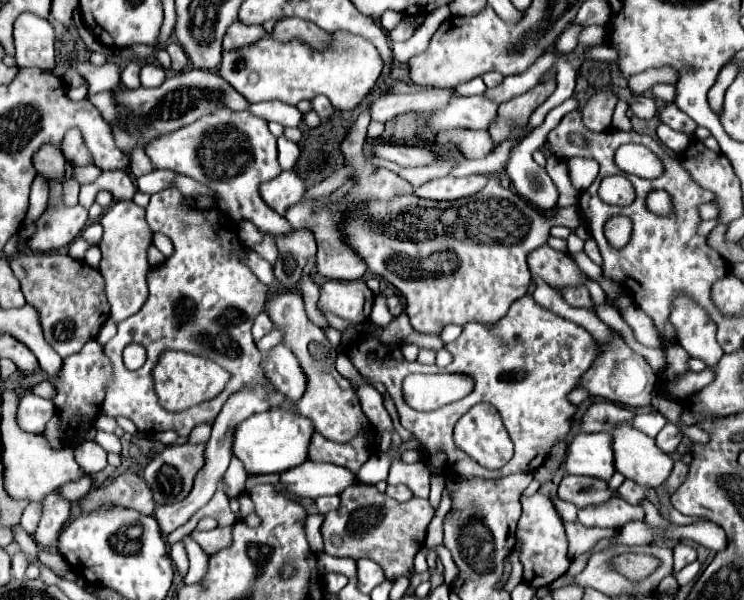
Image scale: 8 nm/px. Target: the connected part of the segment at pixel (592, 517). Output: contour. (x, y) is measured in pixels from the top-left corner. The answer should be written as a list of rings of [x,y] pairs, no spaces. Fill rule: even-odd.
[[[620,497],[610,499],[602,507],[588,507],[580,511],[580,523],[588,527],[614,527],[622,529],[630,521],[642,521],[644,509],[640,505],[630,505]]]

